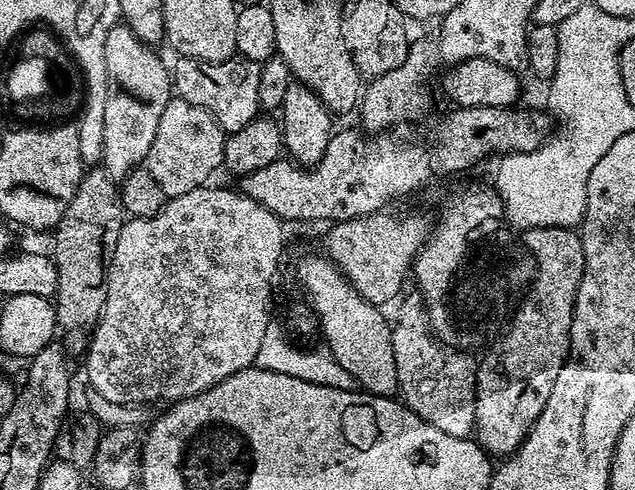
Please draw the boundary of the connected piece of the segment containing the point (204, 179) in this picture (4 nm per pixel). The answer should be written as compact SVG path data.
M178 96L168 100L162 119L158 119L158 131L146 162L146 168L154 175L158 187L162 187L165 198L186 195L186 191L211 182L208 180L215 175L216 168L219 170L224 163L225 136L224 128L202 111L202 107L194 107L194 103L186 103L186 99Z

